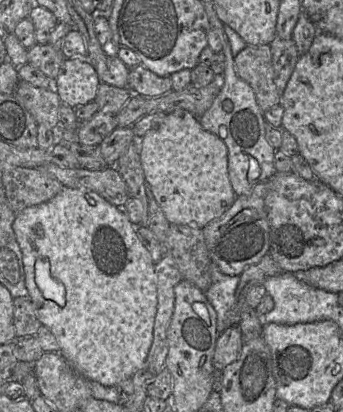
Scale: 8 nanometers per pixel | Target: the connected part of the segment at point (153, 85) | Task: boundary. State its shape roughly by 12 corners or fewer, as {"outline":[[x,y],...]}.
{"outline":[[129,68],[127,88],[144,97],[172,90],[170,76]]}

